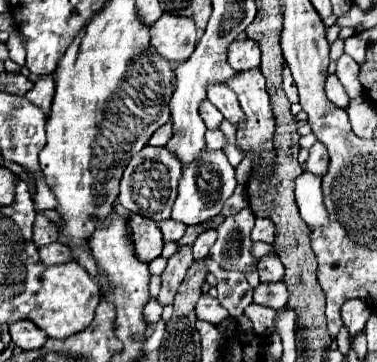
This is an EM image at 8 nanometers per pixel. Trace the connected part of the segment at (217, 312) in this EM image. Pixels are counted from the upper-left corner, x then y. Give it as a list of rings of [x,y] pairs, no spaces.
[[[204,294],[204,298],[200,298],[200,302],[198,302],[198,306],[196,306],[196,314],[198,314],[198,318],[202,318],[202,320],[206,320],[206,322],[210,322],[210,324],[220,324],[220,322],[224,322],[226,318],[230,318],[228,310],[222,308],[220,302],[218,302],[216,298],[208,296],[208,294]]]

